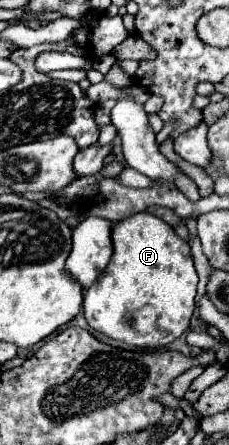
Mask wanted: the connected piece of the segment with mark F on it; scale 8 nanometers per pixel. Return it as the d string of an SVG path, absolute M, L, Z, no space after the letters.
M138 212L124 220L118 220L112 226L112 244L114 254L106 270L100 274L98 282L94 282L84 292L84 316L90 328L126 342L130 346L138 348L158 348L166 346L178 336L182 336L190 324L190 318L194 314L194 296L196 296L196 284L198 274L194 268L194 260L190 254L190 246L186 240L182 240L172 226L168 226L162 218Z

